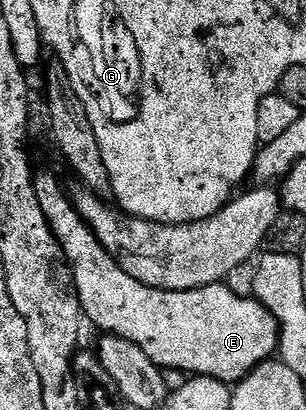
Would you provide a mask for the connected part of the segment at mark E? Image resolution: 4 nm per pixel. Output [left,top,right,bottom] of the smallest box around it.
[35,171,280,386]

